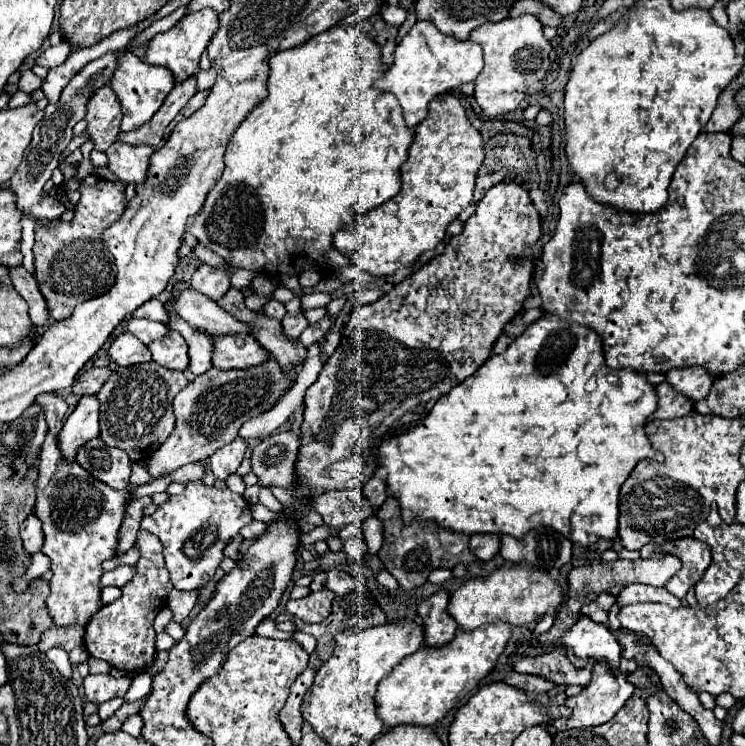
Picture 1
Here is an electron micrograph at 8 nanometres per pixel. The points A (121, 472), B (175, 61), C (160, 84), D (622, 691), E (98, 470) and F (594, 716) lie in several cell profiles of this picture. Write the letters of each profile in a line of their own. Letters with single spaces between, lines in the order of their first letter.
A E
B
C
D F

